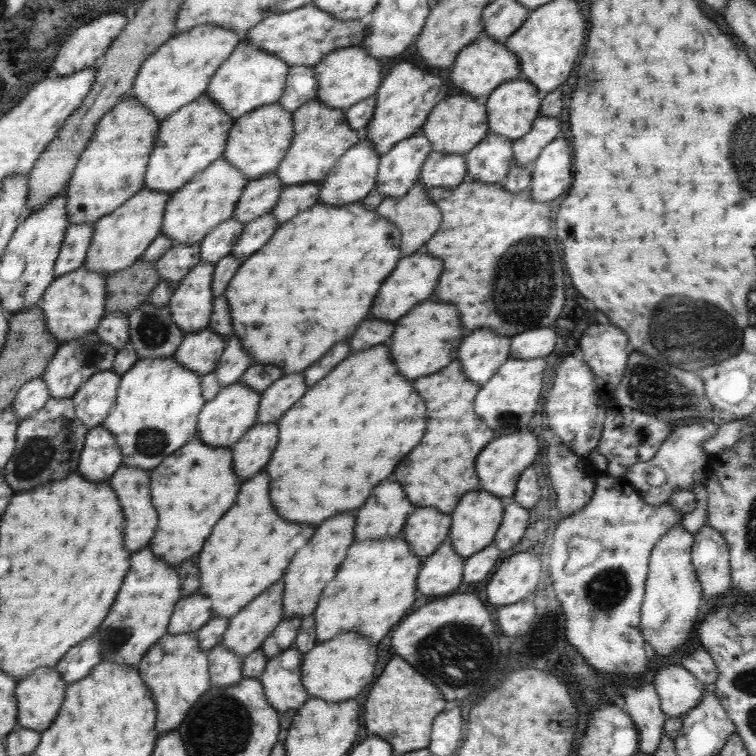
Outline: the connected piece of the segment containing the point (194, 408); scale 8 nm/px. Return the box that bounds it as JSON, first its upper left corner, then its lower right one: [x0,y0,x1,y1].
[102,356,204,471]

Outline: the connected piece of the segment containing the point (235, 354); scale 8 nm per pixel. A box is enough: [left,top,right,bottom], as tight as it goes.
[213,334,252,388]

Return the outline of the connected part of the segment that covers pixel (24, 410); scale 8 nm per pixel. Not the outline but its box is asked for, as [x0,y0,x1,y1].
[10,378,50,421]

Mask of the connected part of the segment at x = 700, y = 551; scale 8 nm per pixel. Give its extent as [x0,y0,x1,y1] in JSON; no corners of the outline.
[691,520,732,600]

